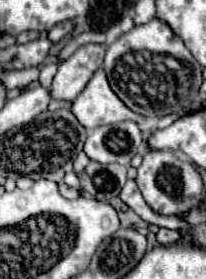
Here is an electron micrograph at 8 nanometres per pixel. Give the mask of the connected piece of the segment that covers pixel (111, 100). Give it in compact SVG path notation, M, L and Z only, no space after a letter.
M96 70L86 88L72 102L72 112L84 128L96 128L104 124L114 124L122 120L132 120L136 124L144 122L142 116L136 116L110 88L104 70Z

